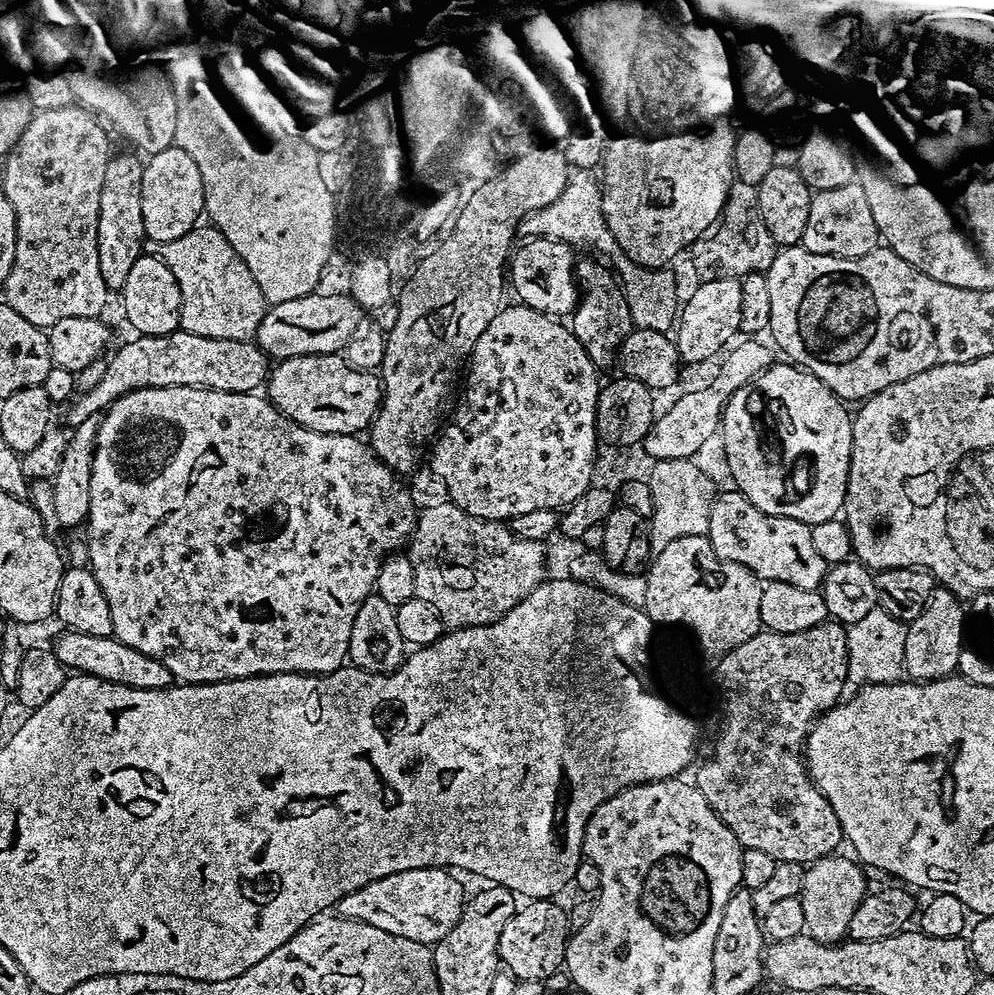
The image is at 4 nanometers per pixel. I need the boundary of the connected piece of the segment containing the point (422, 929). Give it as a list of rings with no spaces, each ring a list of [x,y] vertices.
[[[430,870],[388,876],[356,893],[354,912],[363,920],[368,920],[398,938],[431,946],[446,938],[446,934],[450,934],[450,930],[454,930],[454,926],[466,918],[468,896],[459,882],[451,872]]]

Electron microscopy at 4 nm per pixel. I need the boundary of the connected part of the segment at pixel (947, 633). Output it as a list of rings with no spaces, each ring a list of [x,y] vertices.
[[[941,586],[934,598],[911,621],[908,628],[907,667],[924,678],[951,672],[961,663],[966,642],[970,600],[959,589]]]

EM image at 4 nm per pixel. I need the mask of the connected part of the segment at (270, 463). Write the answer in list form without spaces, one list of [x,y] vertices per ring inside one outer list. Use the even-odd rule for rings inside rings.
[[[131,392],[128,396],[118,398],[110,402],[97,415],[98,421],[91,439],[90,451],[90,502],[87,503],[86,516],[83,527],[88,527],[88,549],[84,552],[86,571],[94,578],[98,590],[102,590],[102,598],[106,598],[106,606],[110,606],[110,618],[112,619],[112,636],[125,648],[142,654],[161,673],[172,682],[195,682],[205,684],[215,680],[229,680],[235,676],[253,676],[263,672],[323,672],[326,668],[334,668],[341,663],[346,656],[346,634],[350,630],[350,614],[354,614],[354,606],[358,606],[360,599],[368,592],[368,583],[374,574],[374,566],[386,558],[386,554],[401,547],[406,520],[399,516],[388,505],[384,492],[368,476],[360,473],[361,465],[357,457],[344,449],[340,442],[326,440],[311,440],[298,434],[294,430],[284,428],[277,424],[263,408],[257,407],[251,399],[237,398],[234,396],[215,396],[214,394],[202,394],[201,392]]]

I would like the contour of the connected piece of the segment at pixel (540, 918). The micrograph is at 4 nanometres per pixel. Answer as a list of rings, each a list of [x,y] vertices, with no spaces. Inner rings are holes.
[[[547,896],[546,898],[542,898],[541,900],[530,900],[525,899],[523,903],[519,905],[516,909],[516,913],[510,918],[510,922],[506,926],[506,934],[504,935],[504,951],[506,953],[507,959],[512,959],[512,964],[517,968],[517,973],[520,976],[539,976],[541,978],[549,978],[548,976],[552,976],[555,972],[559,973],[564,966],[564,959],[566,958],[566,950],[570,946],[570,938],[572,937],[572,933],[574,931],[574,925],[572,923],[572,909],[569,907],[567,903],[563,904],[563,899],[553,898]]]

